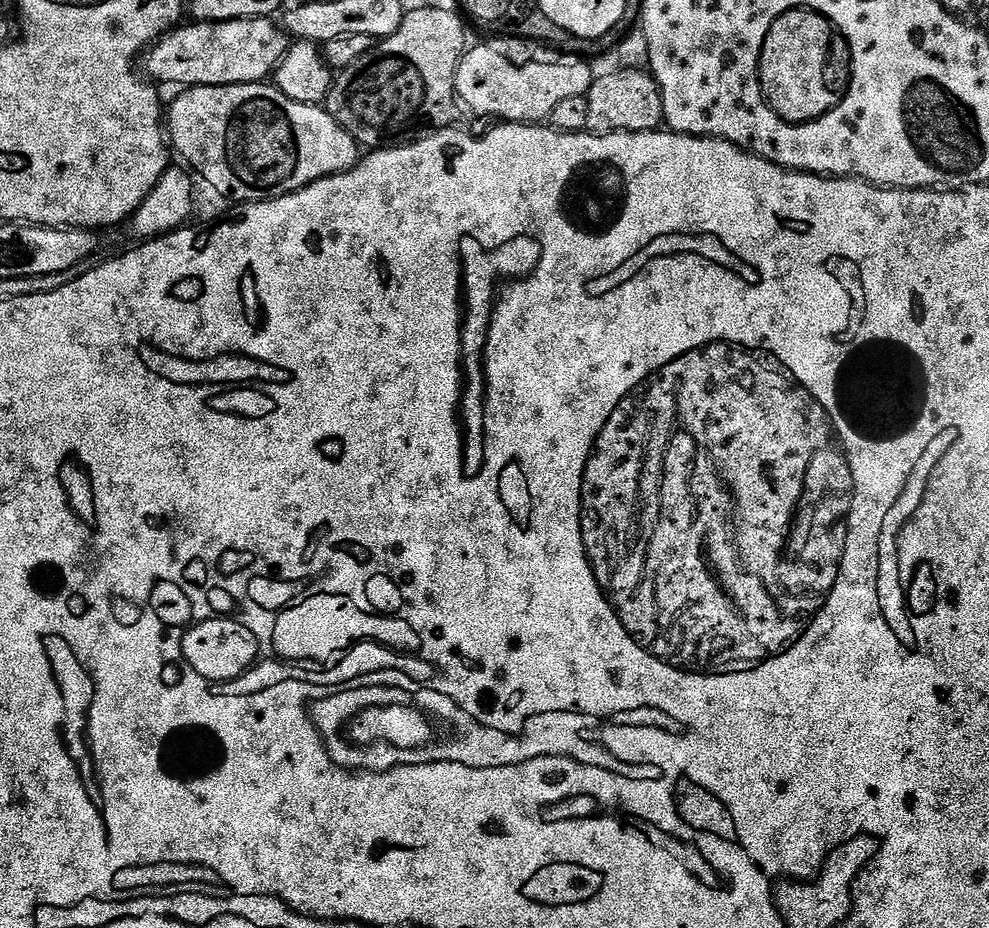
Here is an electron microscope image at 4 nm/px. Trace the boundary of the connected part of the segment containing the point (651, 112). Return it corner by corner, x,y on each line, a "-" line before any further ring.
627,68
596,76
587,98
590,106
588,131
597,136
611,132
654,132
664,124
662,94
651,71

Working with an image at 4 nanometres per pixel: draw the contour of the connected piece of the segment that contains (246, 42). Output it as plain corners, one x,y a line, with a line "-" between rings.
263,16
253,20
186,24
173,27
139,57
139,71
149,81
179,86
259,84
275,73
290,47
290,37
283,27
275,19

